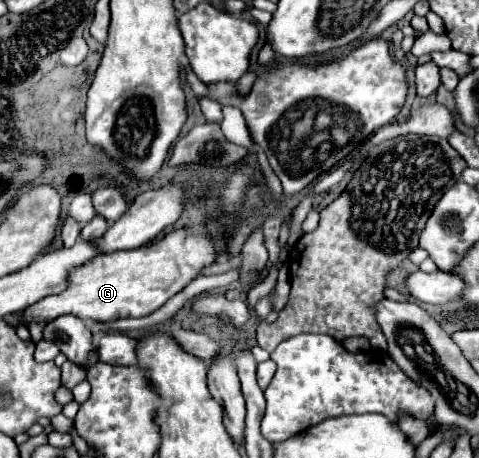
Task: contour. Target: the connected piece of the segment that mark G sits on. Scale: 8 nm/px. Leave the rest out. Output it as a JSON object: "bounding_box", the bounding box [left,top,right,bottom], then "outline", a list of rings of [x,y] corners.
{"bounding_box":[22,229,216,323],"outline":[[[172,229],[162,239],[152,241],[150,245],[142,245],[130,251],[104,253],[94,257],[90,263],[74,269],[74,273],[68,279],[68,289],[58,295],[50,295],[42,299],[42,303],[34,303],[34,307],[22,311],[22,323],[28,323],[32,319],[48,321],[66,313],[74,313],[82,321],[112,321],[120,317],[144,317],[160,309],[170,297],[180,293],[190,281],[194,281],[200,275],[202,269],[210,267],[214,261],[216,261],[214,241],[210,239],[210,235],[206,235],[206,231],[192,233],[190,229]]]}

